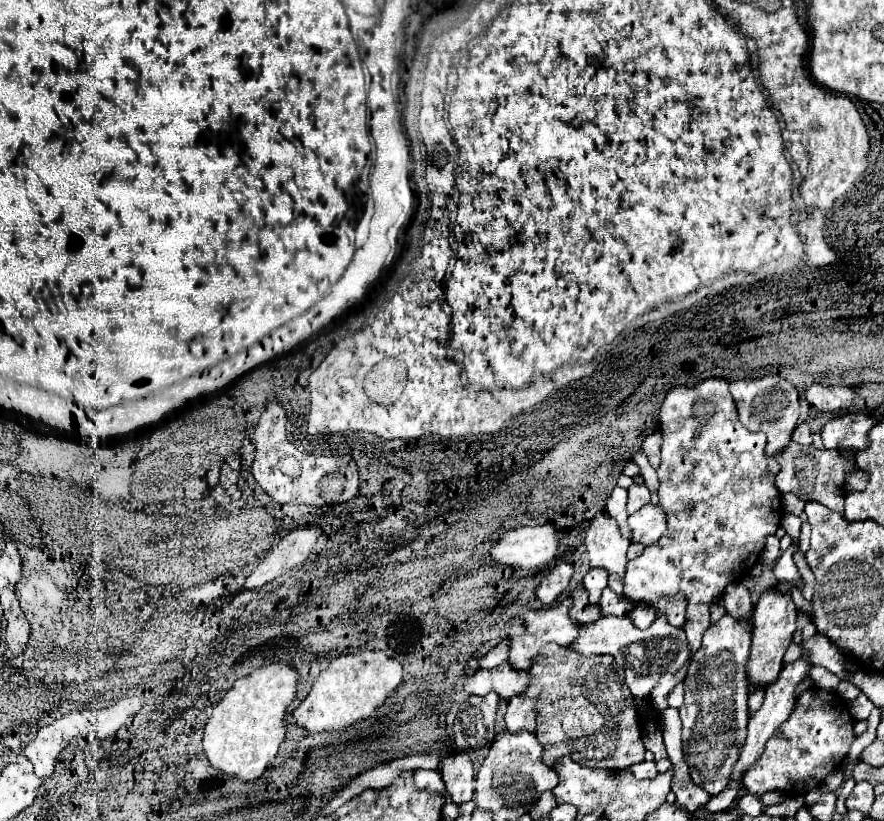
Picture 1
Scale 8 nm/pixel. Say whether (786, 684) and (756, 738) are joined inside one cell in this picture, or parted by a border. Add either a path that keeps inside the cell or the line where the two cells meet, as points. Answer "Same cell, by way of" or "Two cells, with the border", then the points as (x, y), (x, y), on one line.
Same cell, by way of (782, 704), (762, 717), (753, 732)

